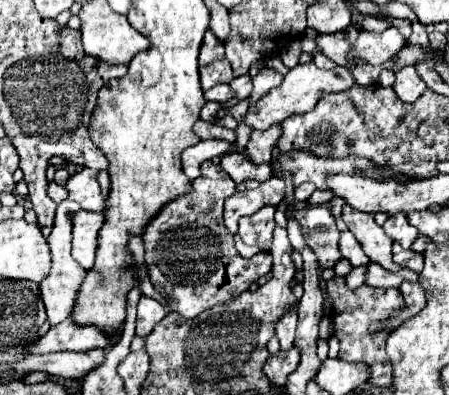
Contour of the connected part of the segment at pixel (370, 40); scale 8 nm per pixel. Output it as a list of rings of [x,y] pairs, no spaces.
[[[389,28],[381,34],[359,32],[359,38],[353,44],[353,52],[349,52],[349,68],[353,66],[355,58],[361,58],[371,66],[381,66],[391,56],[395,56],[405,42],[407,40],[399,34],[397,28]]]

